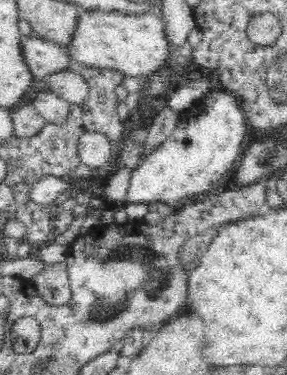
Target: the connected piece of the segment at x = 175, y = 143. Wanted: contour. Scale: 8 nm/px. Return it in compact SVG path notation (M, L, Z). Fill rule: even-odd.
M222 90L207 94L200 102L189 110L179 112L179 123L169 136L169 139L160 143L151 153L140 161L136 168L132 168L129 187L126 193L126 203L153 203L163 202L173 205L197 193L211 191L223 177L237 165L247 142L251 139L248 128L245 127L244 112L234 95Z

